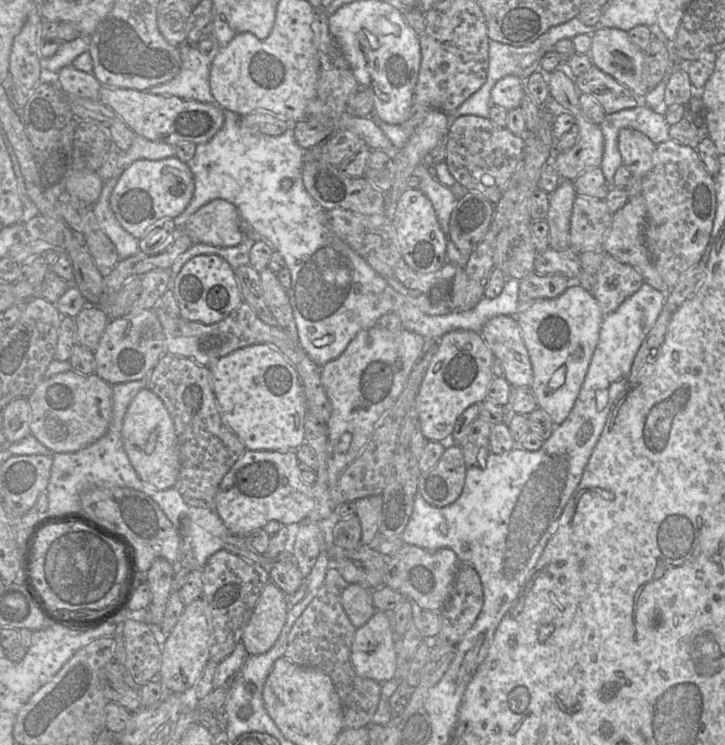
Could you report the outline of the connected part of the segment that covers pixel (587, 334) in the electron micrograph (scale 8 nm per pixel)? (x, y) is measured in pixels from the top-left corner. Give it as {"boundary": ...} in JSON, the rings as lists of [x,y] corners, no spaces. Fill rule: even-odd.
{"boundary":[[[575,280],[575,285],[568,287],[556,298],[519,303],[516,317],[532,365],[533,381],[531,388],[536,396],[538,408],[544,410],[555,426],[558,426],[568,417],[580,393],[599,340],[600,328],[605,316],[593,294],[585,290],[578,280]]]}

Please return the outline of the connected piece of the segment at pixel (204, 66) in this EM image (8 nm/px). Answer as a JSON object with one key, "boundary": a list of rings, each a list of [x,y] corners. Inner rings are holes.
{"boundary":[[[184,43],[181,47],[181,69],[169,82],[150,88],[156,95],[173,95],[185,100],[212,103],[210,67],[213,57],[202,53],[197,46]]]}

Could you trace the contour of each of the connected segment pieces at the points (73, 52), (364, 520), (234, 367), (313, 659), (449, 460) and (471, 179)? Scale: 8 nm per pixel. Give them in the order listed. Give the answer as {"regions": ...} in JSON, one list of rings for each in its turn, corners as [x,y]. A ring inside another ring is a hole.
{"regions":[[[[80,36],[74,40],[64,42],[56,53],[48,58],[45,63],[41,59],[41,81],[57,84],[57,74],[65,66],[72,62],[83,52],[89,49],[89,38]]],[[[375,495],[356,500],[355,514],[361,523],[361,545],[369,546],[379,535],[382,513],[382,495]]],[[[254,344],[208,365],[212,389],[226,426],[248,450],[296,451],[305,443],[307,404],[295,367],[274,347]]],[[[321,586],[315,598],[293,625],[287,640],[284,658],[298,666],[317,668],[331,679],[338,694],[343,712],[343,729],[367,727],[377,710],[382,684],[360,677],[351,662],[351,647],[356,628],[347,617],[341,604],[343,589]]],[[[450,444],[429,472],[421,474],[418,492],[435,507],[446,507],[462,494],[467,465],[459,445]]],[[[466,115],[457,118],[449,127],[446,136],[445,163],[455,180],[469,191],[482,193],[487,200],[496,204],[513,176],[523,156],[524,136],[516,136],[506,127],[500,128],[494,125],[489,118],[474,115]]]]}

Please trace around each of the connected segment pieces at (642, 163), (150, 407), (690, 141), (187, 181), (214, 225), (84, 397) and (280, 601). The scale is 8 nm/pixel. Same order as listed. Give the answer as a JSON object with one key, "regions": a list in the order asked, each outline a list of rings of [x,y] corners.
{"regions":[[[[623,128],[618,135],[622,163],[632,175],[644,177],[652,168],[656,146],[645,134]]],[[[148,387],[131,400],[122,423],[122,442],[128,459],[138,476],[165,490],[175,485],[180,471],[180,455],[175,427],[162,400]]],[[[694,93],[684,107],[682,119],[670,125],[669,136],[681,145],[697,149],[700,142],[709,135],[706,108],[699,93]]],[[[176,156],[161,160],[140,159],[120,176],[111,193],[110,205],[121,226],[140,239],[157,221],[180,215],[191,201],[194,190],[191,169]]],[[[215,199],[194,212],[184,225],[193,244],[234,247],[244,240],[238,209],[224,199]]],[[[73,369],[43,379],[27,398],[30,434],[53,454],[81,450],[108,430],[112,413],[112,386],[95,373],[82,375]]],[[[269,581],[242,633],[241,642],[248,655],[266,653],[275,644],[285,624],[287,613],[286,595]]]]}

